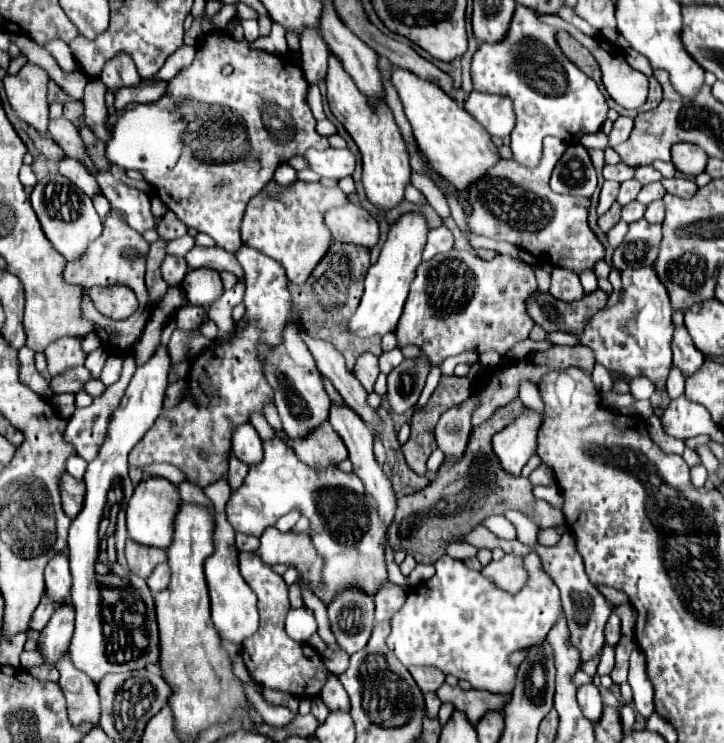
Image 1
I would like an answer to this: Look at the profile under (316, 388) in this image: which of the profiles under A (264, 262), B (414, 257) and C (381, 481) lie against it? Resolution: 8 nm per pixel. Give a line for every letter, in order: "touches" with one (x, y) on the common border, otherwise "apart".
A: touches (262, 361)
B: apart
C: touches (328, 410)

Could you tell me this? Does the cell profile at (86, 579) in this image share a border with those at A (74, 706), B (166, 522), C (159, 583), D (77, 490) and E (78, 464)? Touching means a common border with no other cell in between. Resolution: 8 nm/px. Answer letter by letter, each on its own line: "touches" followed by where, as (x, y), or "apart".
A: touches (80, 670)
B: touches (126, 510)
C: touches (148, 587)
D: touches (83, 501)
E: touches (85, 471)

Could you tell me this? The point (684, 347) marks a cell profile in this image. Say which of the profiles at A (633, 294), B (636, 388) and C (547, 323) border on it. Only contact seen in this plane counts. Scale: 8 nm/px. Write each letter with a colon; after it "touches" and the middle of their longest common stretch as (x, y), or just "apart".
A: touches (669, 344)
B: apart
C: apart

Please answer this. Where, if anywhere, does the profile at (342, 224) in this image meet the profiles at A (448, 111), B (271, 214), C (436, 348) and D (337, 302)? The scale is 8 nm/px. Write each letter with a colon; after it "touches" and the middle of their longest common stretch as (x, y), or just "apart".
A: apart
B: touches (329, 211)
C: apart
D: touches (350, 242)

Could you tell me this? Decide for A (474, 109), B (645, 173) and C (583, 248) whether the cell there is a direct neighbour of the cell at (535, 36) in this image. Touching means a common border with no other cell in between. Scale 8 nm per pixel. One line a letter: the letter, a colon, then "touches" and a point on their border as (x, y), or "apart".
A: touches (506, 97)
B: apart
C: touches (541, 151)

